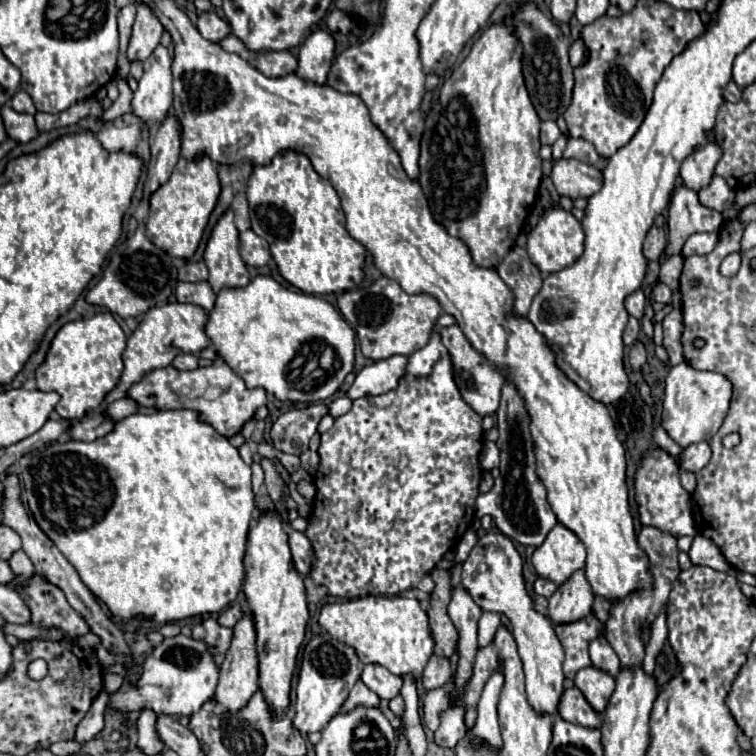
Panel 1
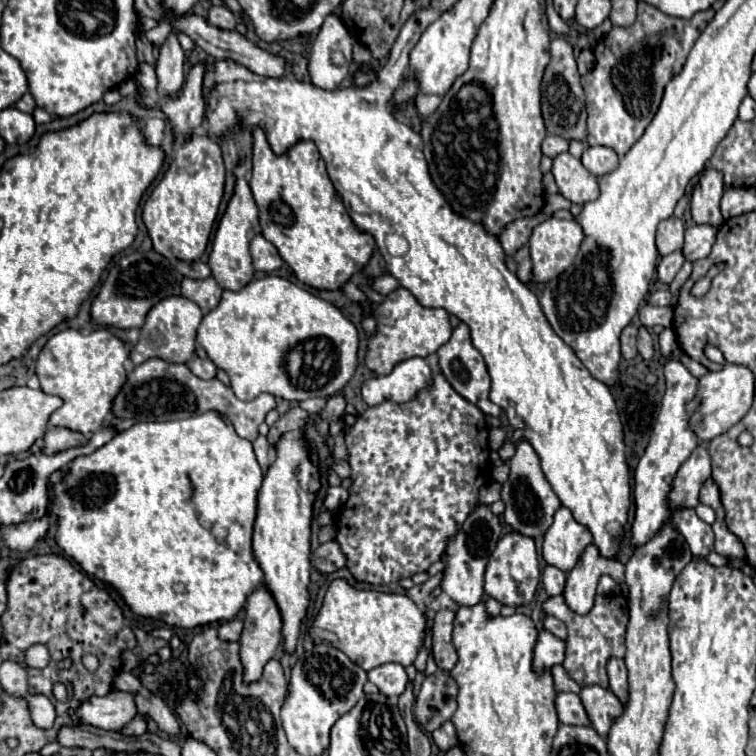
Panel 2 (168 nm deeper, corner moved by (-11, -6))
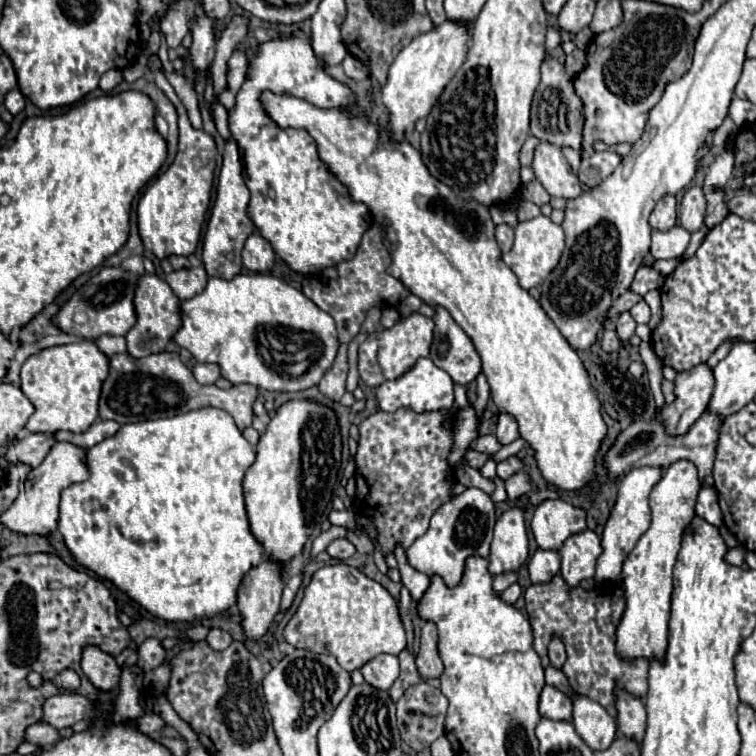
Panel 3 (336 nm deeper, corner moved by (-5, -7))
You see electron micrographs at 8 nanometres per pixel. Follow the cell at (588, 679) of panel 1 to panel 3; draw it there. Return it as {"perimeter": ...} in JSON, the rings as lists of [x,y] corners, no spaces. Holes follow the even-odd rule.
{"perimeter":[[[573,696],[573,726],[593,750],[605,750],[617,738],[617,722],[607,710],[587,696]]]}

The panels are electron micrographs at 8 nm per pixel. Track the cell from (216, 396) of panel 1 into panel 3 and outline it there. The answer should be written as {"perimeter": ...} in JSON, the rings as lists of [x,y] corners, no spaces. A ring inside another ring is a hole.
{"perimeter":[[[177,352],[151,354],[147,358],[131,358],[129,354],[115,354],[111,356],[109,366],[111,372],[103,382],[103,392],[99,400],[101,420],[115,420],[119,424],[129,424],[129,422],[179,416],[197,408],[215,406],[229,412],[241,432],[251,426],[257,388],[249,384],[231,386],[229,390],[221,390],[217,386],[201,386],[193,378],[191,370],[179,360]]]}

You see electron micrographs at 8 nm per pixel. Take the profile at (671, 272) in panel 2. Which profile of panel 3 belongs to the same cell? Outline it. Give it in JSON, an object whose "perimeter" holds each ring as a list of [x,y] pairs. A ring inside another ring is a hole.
{"perimeter":[[[641,266],[635,274],[631,290],[637,294],[647,294],[649,290],[661,290],[663,282],[665,282],[665,274],[661,274],[651,266]]]}

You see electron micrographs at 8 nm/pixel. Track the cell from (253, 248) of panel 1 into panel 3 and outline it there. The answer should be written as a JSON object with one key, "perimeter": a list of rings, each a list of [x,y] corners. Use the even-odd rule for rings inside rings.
{"perimeter":[[[251,234],[243,248],[243,268],[249,272],[267,272],[275,264],[275,252],[261,234]]]}

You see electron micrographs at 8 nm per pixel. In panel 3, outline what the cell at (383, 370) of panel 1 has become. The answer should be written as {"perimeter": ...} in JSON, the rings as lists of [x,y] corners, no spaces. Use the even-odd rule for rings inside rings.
{"perimeter":[[[419,358],[403,376],[387,380],[377,388],[377,404],[383,412],[395,412],[397,408],[411,408],[413,412],[431,412],[453,406],[453,380],[437,368],[429,358]]]}

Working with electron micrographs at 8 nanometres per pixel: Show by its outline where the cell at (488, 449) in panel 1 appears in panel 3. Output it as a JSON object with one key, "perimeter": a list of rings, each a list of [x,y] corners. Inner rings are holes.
{"perimeter":[[[499,414],[499,424],[497,424],[497,440],[505,446],[505,444],[511,444],[513,440],[519,438],[519,432],[517,432],[517,424],[511,416],[507,414]]]}

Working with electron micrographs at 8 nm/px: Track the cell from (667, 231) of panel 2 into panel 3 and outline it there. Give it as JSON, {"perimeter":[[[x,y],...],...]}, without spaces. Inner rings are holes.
{"perimeter":[[[665,196],[657,202],[655,210],[651,212],[649,224],[653,230],[659,232],[667,232],[669,228],[673,228],[677,224],[677,202],[675,196]]]}

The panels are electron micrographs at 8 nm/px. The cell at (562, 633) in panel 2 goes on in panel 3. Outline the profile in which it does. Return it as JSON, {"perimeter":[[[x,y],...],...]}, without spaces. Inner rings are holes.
{"perimeter":[[[553,636],[549,642],[549,660],[555,668],[561,668],[565,662],[565,646],[561,636]]]}

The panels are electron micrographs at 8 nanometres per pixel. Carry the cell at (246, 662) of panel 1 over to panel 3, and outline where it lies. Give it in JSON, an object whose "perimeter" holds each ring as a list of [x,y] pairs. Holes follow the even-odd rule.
{"perimeter":[[[263,560],[259,566],[251,568],[243,582],[241,582],[241,588],[239,588],[239,594],[237,594],[237,608],[241,612],[241,628],[245,632],[245,636],[253,642],[261,640],[267,630],[271,628],[273,624],[273,618],[277,616],[279,612],[279,604],[281,604],[281,592],[283,592],[283,576],[281,576],[281,566],[269,562],[269,560]]]}

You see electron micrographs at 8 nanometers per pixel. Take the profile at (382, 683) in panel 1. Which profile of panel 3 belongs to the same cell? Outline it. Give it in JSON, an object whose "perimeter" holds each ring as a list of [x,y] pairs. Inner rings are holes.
{"perimeter":[[[381,654],[373,660],[369,660],[361,668],[361,674],[363,674],[365,682],[371,684],[373,688],[389,690],[393,686],[393,682],[397,680],[397,676],[399,676],[399,660],[397,660],[397,656]]]}

